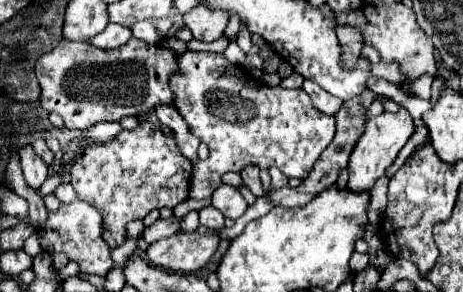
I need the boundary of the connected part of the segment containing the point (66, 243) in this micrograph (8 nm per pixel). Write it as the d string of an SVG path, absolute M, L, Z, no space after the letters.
M73 200L71 204L61 204L55 214L49 214L47 224L43 228L39 228L37 234L39 234L39 242L43 248L47 246L47 248L51 248L51 254L63 252L71 260L77 260L81 266L81 272L85 272L85 274L107 276L107 270L113 268L111 256L109 256L111 248L107 246L107 242L103 238L103 220L97 214L97 208L91 206L89 202Z

